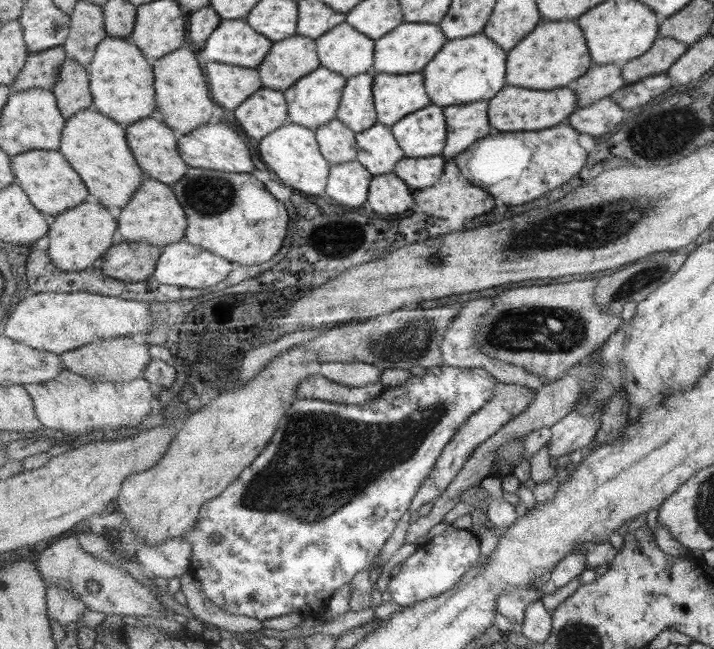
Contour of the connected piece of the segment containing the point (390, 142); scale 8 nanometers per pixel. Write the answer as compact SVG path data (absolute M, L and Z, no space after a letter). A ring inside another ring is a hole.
M378 123L359 133L359 161L374 176L395 172L407 153L396 138L393 127Z

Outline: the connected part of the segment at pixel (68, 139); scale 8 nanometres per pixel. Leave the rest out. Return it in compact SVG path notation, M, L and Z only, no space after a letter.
M95 107L84 109L67 119L61 151L91 189L92 198L108 207L127 207L147 177L132 150L127 126Z

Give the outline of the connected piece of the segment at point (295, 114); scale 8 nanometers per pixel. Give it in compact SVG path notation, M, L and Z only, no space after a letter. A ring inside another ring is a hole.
M324 65L311 72L310 75L300 80L295 87L286 91L288 104L290 105L290 122L304 125L316 131L320 127L331 123L339 115L348 80L343 74L334 72Z

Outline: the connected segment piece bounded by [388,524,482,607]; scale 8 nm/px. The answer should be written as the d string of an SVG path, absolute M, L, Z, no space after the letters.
M450 524L444 534L428 541L408 558L401 572L391 579L388 591L393 600L403 607L415 605L424 599L434 599L458 587L460 580L481 562L480 556L482 539L473 534L472 530L463 531Z

